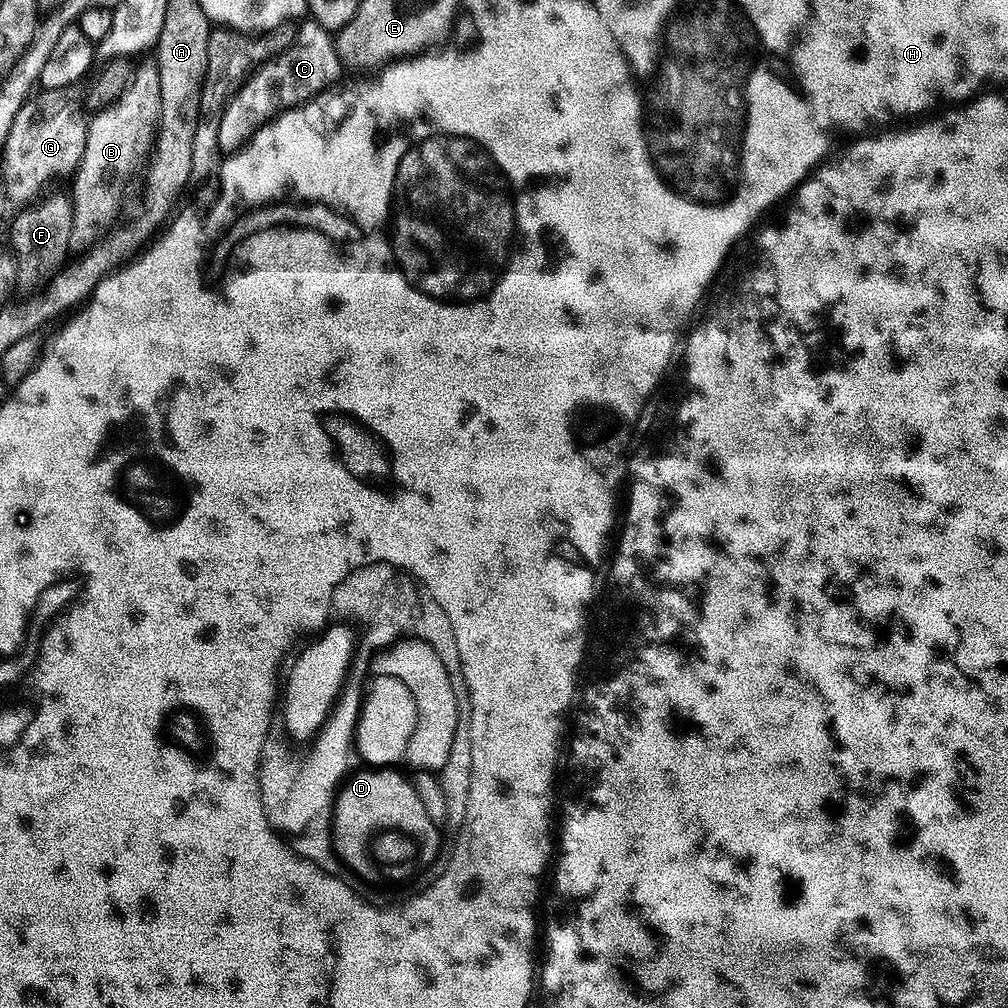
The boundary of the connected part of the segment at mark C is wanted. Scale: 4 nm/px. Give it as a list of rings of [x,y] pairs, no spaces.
[[[305,19],[297,27],[296,37],[291,46],[282,49],[271,60],[253,68],[243,84],[228,99],[222,122],[218,122],[218,146],[221,153],[236,152],[261,125],[275,119],[288,108],[296,108],[317,93],[333,87],[341,79],[340,68],[342,69],[342,61],[336,49],[333,33],[323,28],[316,20]]]

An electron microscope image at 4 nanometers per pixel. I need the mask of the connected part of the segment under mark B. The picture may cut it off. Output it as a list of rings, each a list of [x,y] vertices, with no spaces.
[[[155,59],[143,60],[133,67],[132,77],[119,98],[87,121],[86,150],[80,167],[74,173],[76,182],[70,189],[74,210],[74,226],[70,230],[72,250],[90,248],[121,215],[122,201],[126,196],[124,183],[131,178],[136,159],[147,157],[154,143],[156,127],[160,124],[162,85],[158,82]]]

